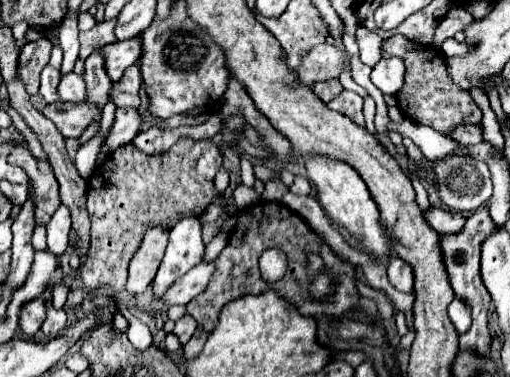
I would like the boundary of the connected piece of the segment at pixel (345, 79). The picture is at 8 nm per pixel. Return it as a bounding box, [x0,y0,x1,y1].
[339,65,366,97]

